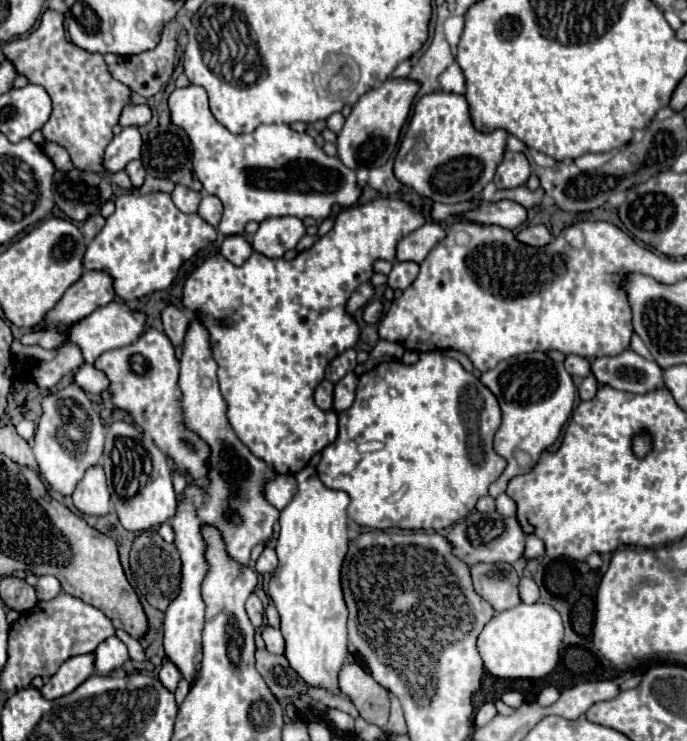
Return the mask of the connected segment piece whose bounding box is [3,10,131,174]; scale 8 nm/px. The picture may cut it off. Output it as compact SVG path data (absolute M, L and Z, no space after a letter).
M45 10L33 34L7 42L3 54L19 74L31 84L43 86L53 100L53 116L41 128L45 140L63 146L75 168L104 174L103 150L113 138L113 126L119 122L121 110L131 104L129 86L111 78L101 54L89 54L67 40L63 14L55 10Z

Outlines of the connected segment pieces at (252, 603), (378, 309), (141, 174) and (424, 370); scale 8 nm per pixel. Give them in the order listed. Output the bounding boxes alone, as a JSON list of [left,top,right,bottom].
[[245,594,265,628],[363,300,383,324],[125,160,145,188],[317,352,505,530]]

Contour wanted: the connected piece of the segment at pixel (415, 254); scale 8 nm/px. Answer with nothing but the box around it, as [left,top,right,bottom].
[397,222,445,264]

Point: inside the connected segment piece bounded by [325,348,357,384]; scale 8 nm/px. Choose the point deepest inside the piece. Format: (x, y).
(346, 362)

